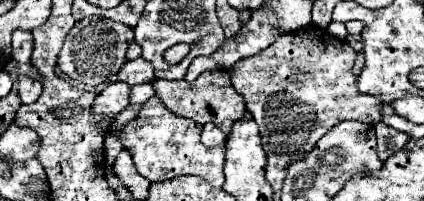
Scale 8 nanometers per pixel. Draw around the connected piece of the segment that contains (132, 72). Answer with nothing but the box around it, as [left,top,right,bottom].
[116,59,154,87]

